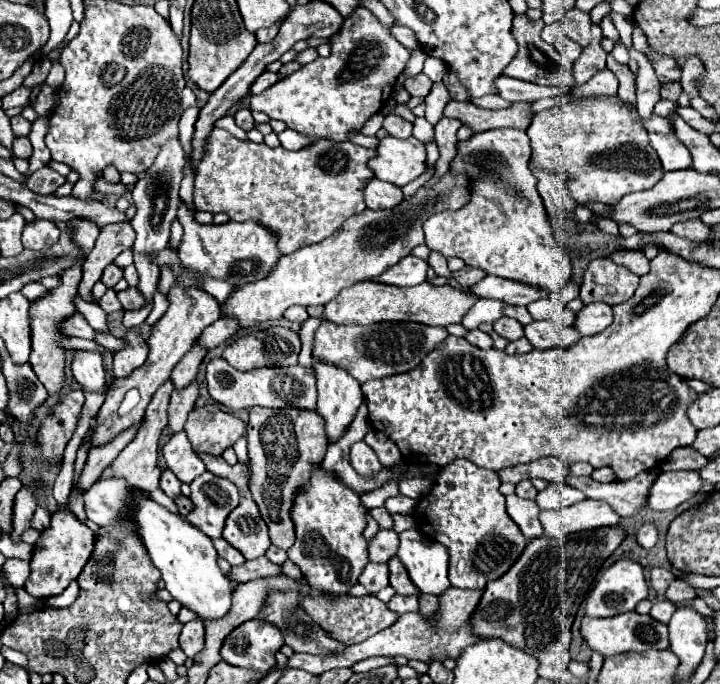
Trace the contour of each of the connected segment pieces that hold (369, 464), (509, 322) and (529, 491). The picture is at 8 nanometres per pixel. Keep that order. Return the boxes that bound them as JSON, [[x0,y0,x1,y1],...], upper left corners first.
[[350,442,384,478],[494,316,524,340],[516,480,538,500]]

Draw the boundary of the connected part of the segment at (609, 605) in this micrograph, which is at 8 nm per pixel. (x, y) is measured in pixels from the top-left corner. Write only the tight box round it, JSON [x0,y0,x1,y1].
[586,560,648,618]

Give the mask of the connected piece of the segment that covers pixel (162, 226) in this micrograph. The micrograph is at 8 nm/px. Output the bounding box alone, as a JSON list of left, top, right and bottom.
[124,138,184,330]

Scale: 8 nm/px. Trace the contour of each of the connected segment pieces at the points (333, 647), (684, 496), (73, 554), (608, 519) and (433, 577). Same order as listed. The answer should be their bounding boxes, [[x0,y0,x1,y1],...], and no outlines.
[[258,592,346,656],[648,470,702,512],[24,502,94,600],[540,500,620,540],[398,528,448,594]]

